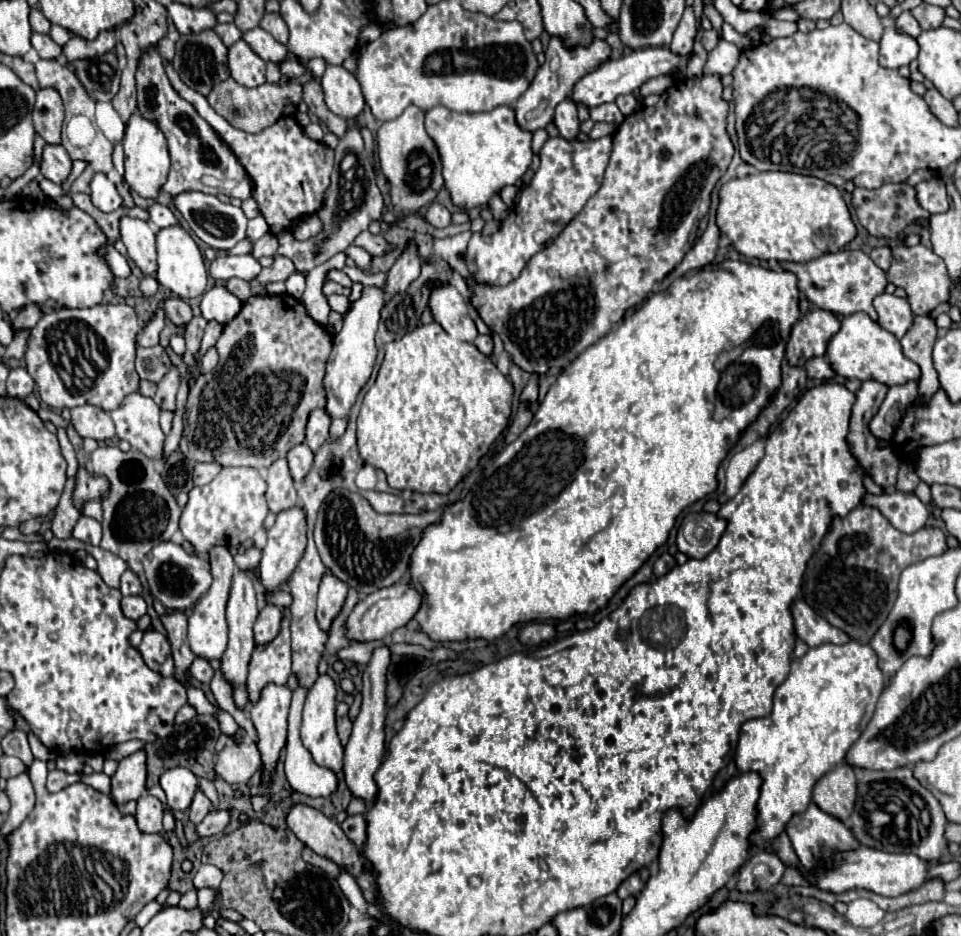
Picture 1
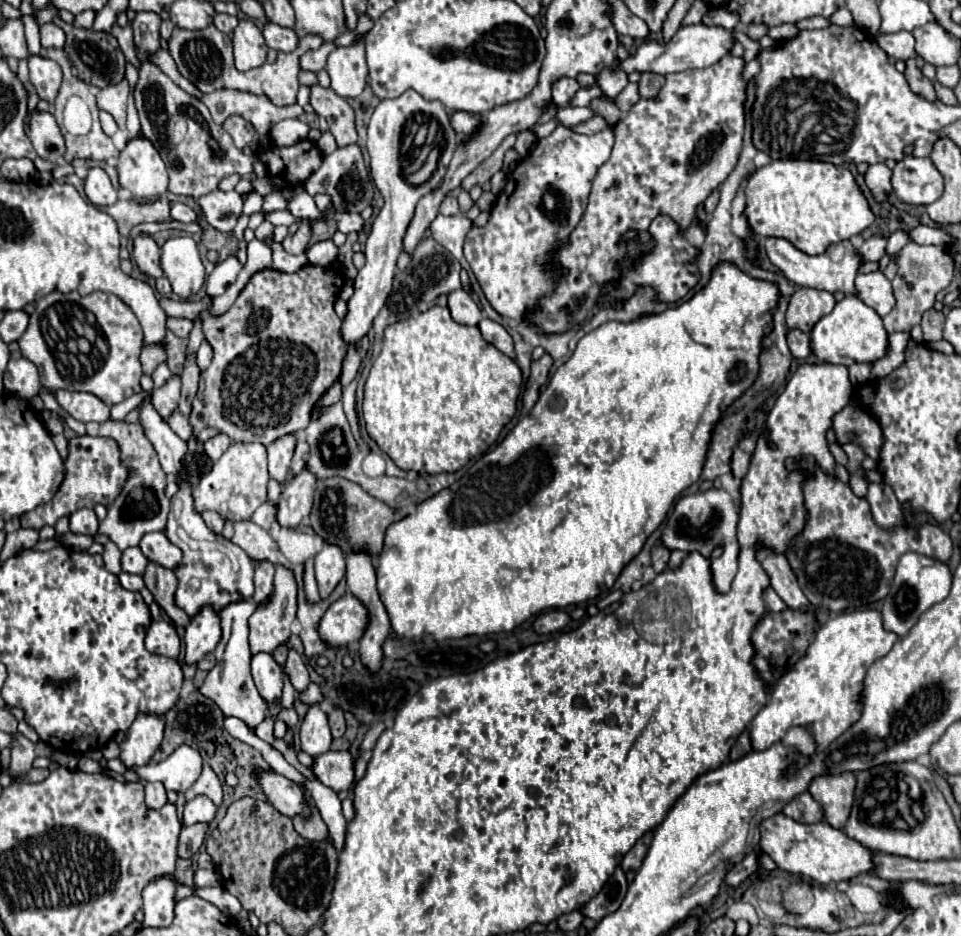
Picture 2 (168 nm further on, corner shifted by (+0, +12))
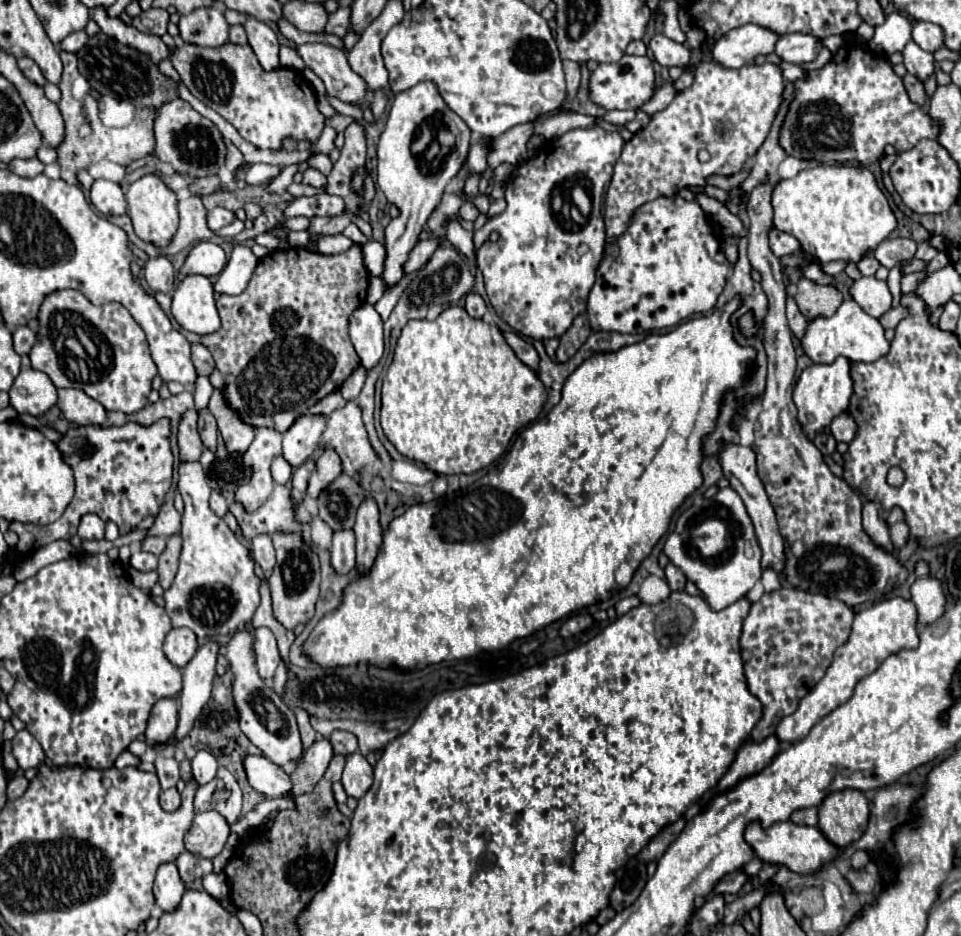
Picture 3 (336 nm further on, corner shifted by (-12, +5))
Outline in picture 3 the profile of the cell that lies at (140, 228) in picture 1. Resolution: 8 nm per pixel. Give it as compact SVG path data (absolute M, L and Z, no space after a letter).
M166 257L150 259L144 267L144 279L152 291L172 293L174 291L174 267Z

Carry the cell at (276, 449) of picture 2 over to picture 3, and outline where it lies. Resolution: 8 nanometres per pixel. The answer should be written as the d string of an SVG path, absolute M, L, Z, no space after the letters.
M304 413L284 433L282 451L284 451L286 461L292 467L302 465L306 459L310 459L318 451L320 437L326 429L326 421L328 421L326 415Z

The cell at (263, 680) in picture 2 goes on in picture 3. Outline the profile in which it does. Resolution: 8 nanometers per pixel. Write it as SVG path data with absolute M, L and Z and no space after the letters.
M268 627L254 629L254 657L262 679L272 679L280 663L280 653L276 647L276 637Z

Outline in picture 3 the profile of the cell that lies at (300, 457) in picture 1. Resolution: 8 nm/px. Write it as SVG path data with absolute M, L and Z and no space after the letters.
M308 459L304 465L300 465L300 467L294 469L294 473L292 473L292 487L294 487L298 493L304 495L312 471L314 471L314 461L312 461L312 459Z

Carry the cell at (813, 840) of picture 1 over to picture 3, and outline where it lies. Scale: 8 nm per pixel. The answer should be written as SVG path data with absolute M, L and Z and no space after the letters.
M816 807L798 809L790 815L790 821L798 823L798 825L816 825L818 823L818 809Z

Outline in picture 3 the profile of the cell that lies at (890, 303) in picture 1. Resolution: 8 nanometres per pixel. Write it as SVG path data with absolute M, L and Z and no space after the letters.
M860 277L854 281L850 287L850 297L872 317L880 317L892 309L892 295L888 291L888 285L876 277Z

